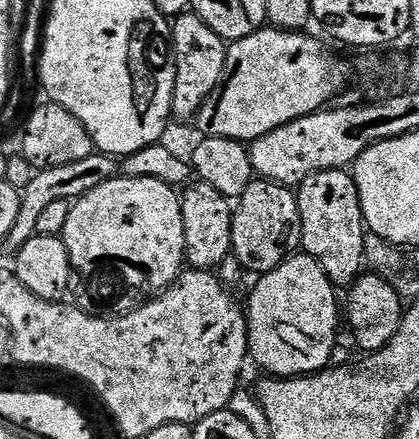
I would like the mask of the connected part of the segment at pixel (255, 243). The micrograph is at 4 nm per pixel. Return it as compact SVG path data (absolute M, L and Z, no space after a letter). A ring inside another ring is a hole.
M262 178L252 180L245 194L234 201L231 217L231 251L248 273L272 272L288 256L300 251L303 235L299 198L288 185Z

